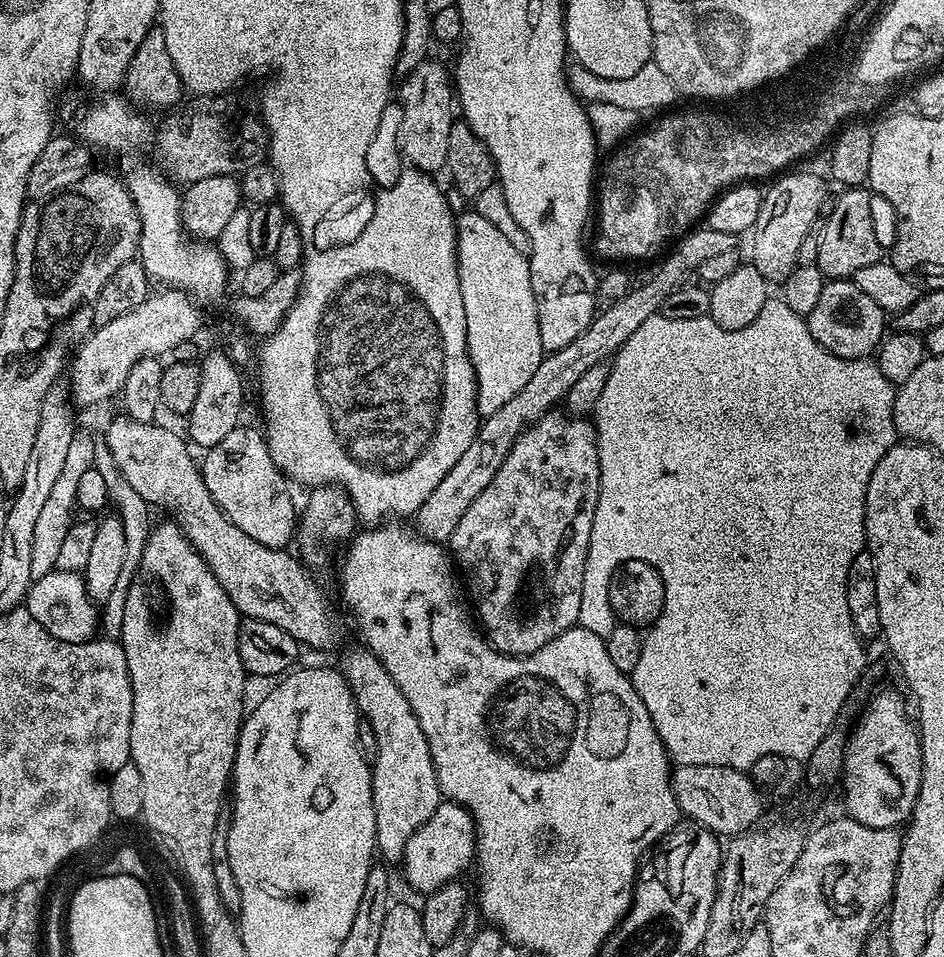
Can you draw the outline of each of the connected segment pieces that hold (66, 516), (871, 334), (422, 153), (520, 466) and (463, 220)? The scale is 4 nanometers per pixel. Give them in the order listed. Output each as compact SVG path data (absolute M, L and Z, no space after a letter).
M84 430L77 431L76 435L72 437L70 451L66 454L66 463L62 465L62 474L58 474L58 479L55 480L54 486L50 489L50 495L46 497L46 502L39 512L38 522L35 523L30 565L33 581L42 578L43 575L56 568L62 541L66 539L68 529L73 523L78 481L82 479L82 474L86 474L86 470L90 470L95 465L97 451L98 444L95 444L84 433Z
M832 278L827 281L822 290L822 295L818 297L818 303L814 305L814 310L806 318L810 334L830 354L838 358L847 360L863 360L871 357L880 347L881 340L886 335L884 320L886 314L866 294L860 289L859 283L848 278Z
M427 58L405 75L402 82L404 85L398 88L398 103L404 111L400 128L400 152L403 159L415 171L443 173L450 150L450 126L454 123L453 73L449 69L447 72L434 58Z
M553 410L520 433L510 454L506 454L502 466L498 466L490 486L486 486L486 490L470 502L470 510L462 514L462 522L458 522L450 541L450 552L458 568L460 563L463 583L464 580L468 583L476 599L475 615L478 620L480 615L479 623L486 629L488 643L502 654L534 654L534 650L542 650L546 642L558 638L558 634L577 623L578 606L582 606L582 574L586 570L590 526L594 526L599 489L595 427L587 419L573 418L564 410Z
M474 210L456 216L456 265L462 290L462 310L465 311L468 357L476 375L476 411L485 417L506 406L506 402L510 402L510 398L514 398L514 394L518 394L518 390L530 382L530 374L534 374L536 365L542 359L538 310L530 282L530 266L528 257L518 254L506 234L502 234L502 230L497 230L489 220Z

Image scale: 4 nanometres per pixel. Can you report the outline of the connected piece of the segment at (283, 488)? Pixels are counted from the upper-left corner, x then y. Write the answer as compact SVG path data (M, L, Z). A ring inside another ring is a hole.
M241 426L230 430L218 446L207 449L202 456L202 471L210 498L224 511L226 518L254 542L271 548L289 547L298 523L298 504L292 501L289 481L270 458L268 441L259 427Z

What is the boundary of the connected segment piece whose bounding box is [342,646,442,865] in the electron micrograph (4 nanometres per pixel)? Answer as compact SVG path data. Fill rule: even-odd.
M367 647L352 648L344 656L342 671L344 680L352 691L352 697L363 723L374 730L378 738L378 754L371 761L372 801L374 802L374 826L376 827L376 852L389 865L399 865L404 859L406 842L414 830L418 830L434 814L442 802L438 786L438 774L434 774L434 758L430 754L430 742L418 726L410 702L398 690L394 678L386 674L386 666L368 651Z

